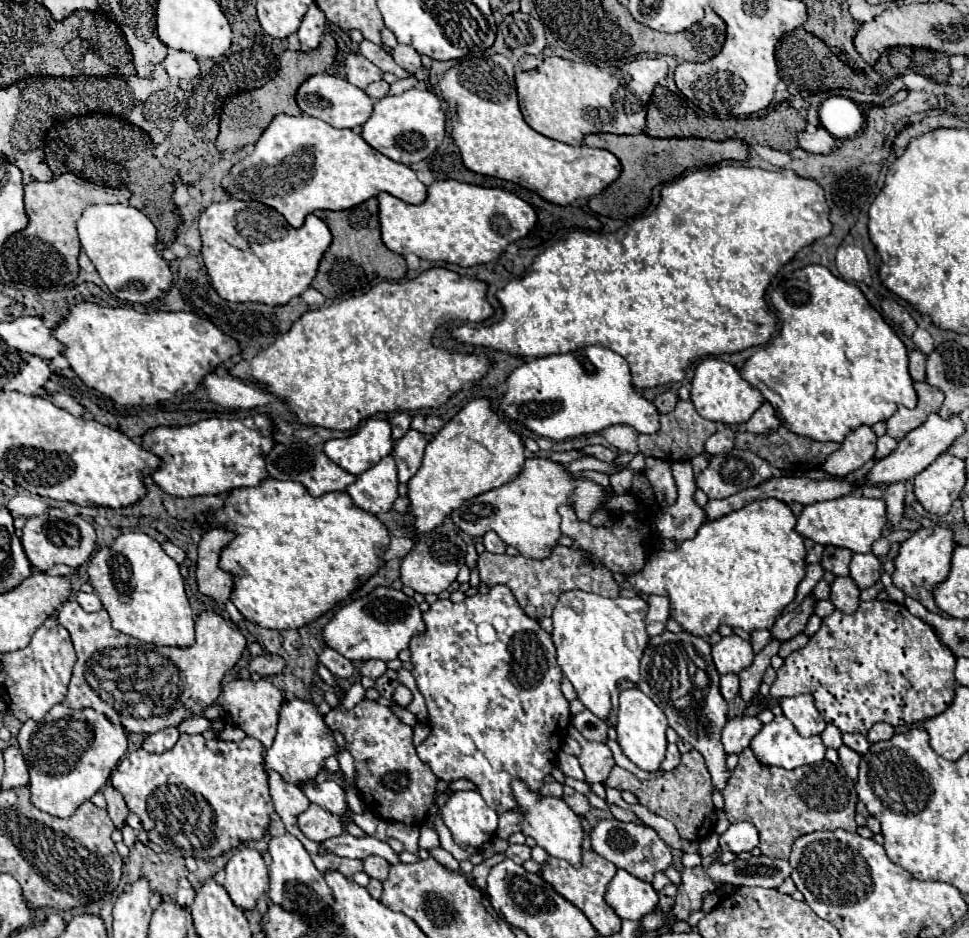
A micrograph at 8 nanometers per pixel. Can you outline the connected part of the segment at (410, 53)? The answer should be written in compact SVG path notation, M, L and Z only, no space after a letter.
M397 44L397 46L393 48L391 56L393 56L393 60L395 60L401 68L405 68L405 70L409 70L409 72L413 72L413 74L421 68L421 58L419 58L419 54L417 54L417 50L415 50L413 46Z

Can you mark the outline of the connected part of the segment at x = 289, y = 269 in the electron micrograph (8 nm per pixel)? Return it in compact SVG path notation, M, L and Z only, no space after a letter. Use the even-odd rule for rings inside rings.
M227 200L205 208L199 216L199 234L203 244L201 258L215 292L227 302L261 302L267 306L287 304L291 298L307 290L317 274L317 266L323 252L331 244L331 232L327 224L315 214L309 214L301 228L293 228L273 208L245 200Z

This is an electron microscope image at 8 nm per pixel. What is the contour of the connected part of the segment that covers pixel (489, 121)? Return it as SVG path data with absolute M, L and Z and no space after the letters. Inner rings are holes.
M491 54L487 58L465 58L453 68L449 68L435 86L431 86L431 92L445 100L449 104L451 116L451 136L455 146L461 152L463 164L467 170L483 174L483 176L495 176L501 180L509 180L515 184L521 184L527 190L535 190L541 198L547 202L567 206L575 202L577 198L589 198L597 196L605 186L609 186L613 180L621 174L619 160L601 148L589 148L589 146L569 146L557 140L551 140L533 128L527 126L527 122L521 116L519 104L517 104L517 92L515 92L515 80L513 80L513 64L503 54Z

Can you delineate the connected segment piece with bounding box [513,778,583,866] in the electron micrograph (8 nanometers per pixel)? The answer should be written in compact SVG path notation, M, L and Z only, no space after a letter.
M519 778L513 780L513 798L517 802L515 810L523 816L523 834L531 836L551 856L563 858L573 866L581 866L583 828L579 816L567 806L567 802L563 798L545 798L541 792L529 790L529 786L525 786Z

